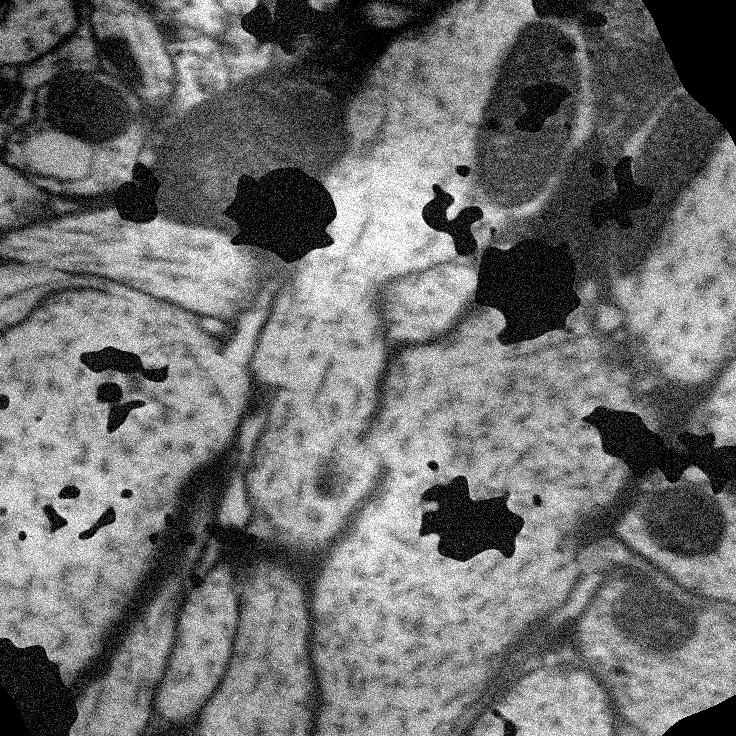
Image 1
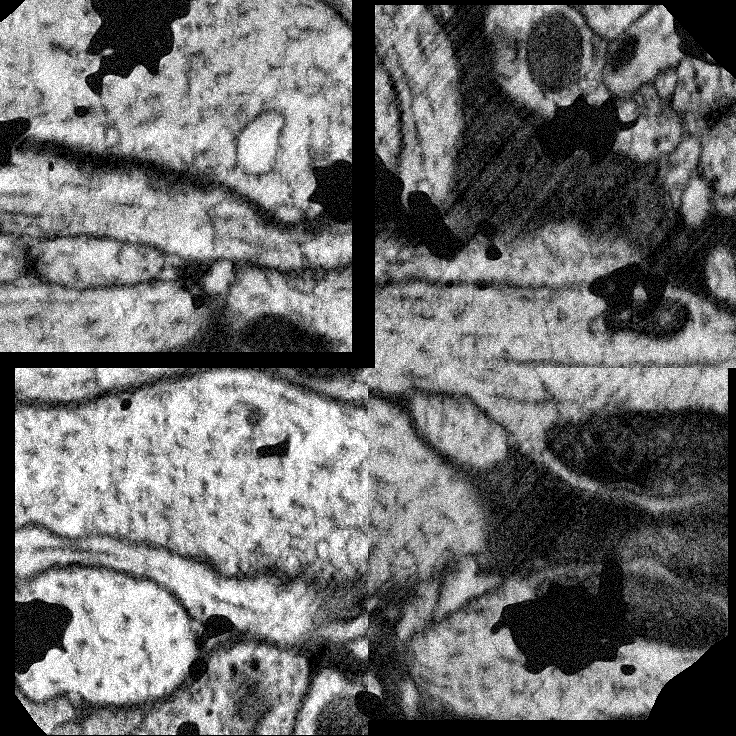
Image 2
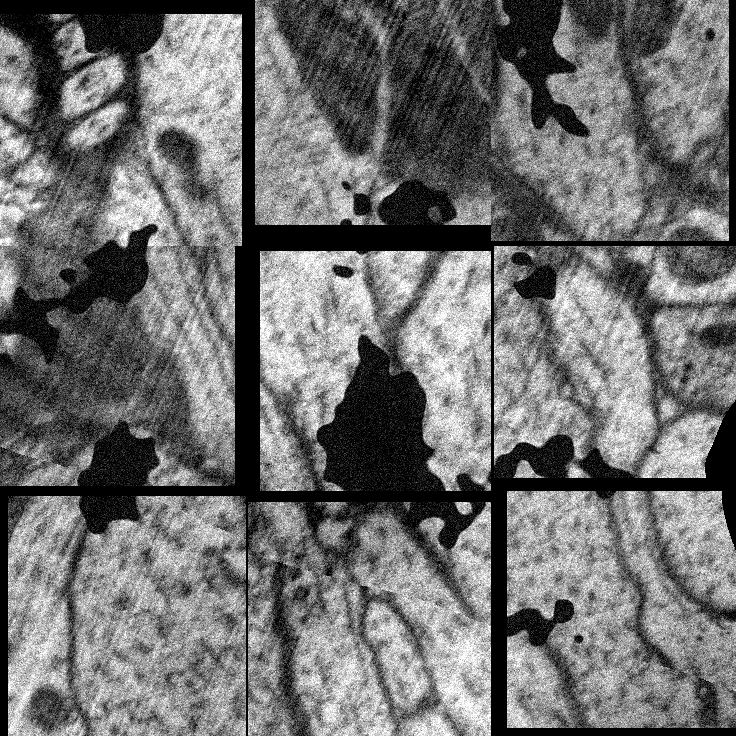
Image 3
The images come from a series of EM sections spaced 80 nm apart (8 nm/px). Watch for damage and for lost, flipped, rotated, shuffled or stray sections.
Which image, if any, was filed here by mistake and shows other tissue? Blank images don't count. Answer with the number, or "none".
none

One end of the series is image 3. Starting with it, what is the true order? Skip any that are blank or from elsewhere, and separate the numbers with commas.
3, 2, 1

